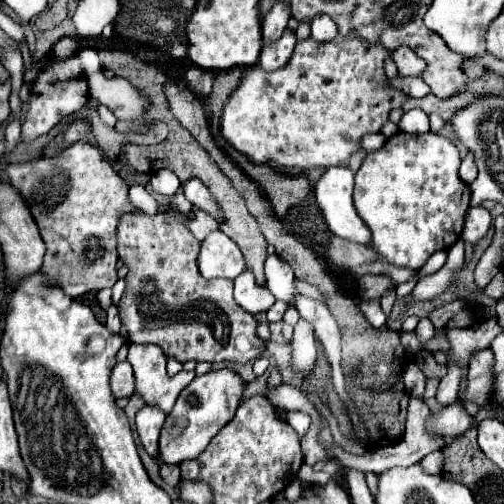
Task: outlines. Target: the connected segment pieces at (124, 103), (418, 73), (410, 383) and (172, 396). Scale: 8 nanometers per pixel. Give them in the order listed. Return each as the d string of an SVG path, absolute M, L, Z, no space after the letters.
M102 70L87 79L89 95L105 105L117 119L137 121L139 125L147 125L149 119L141 119L145 99L139 91L123 77L107 79Z
M405 45L393 51L393 61L399 69L399 75L403 75L403 77L423 77L423 69L427 65L419 55L415 55Z
M411 361L411 365L405 365L403 371L403 383L405 383L405 391L411 397L423 399L423 391L425 391L425 375L419 371L419 367Z
M131 343L127 361L135 375L135 395L139 395L145 405L159 407L167 415L171 413L179 393L195 377L193 371L181 371L175 377L167 375L165 353L157 345Z

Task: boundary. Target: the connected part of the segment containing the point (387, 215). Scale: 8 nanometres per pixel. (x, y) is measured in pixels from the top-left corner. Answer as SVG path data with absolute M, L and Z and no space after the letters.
M395 133L379 151L367 153L363 165L355 173L353 205L365 225L371 229L371 247L385 261L397 267L419 271L435 251L447 251L461 235L463 221L469 211L471 189L459 179L459 151L457 147L435 133L411 135Z

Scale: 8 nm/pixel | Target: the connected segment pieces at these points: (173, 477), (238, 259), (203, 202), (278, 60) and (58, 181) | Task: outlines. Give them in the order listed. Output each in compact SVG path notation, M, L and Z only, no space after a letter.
M161 465L161 477L171 485L175 487L179 483L179 465Z
M219 229L209 233L203 241L197 263L205 279L235 279L245 269L243 253Z
M195 177L187 179L187 181L183 183L183 193L185 193L185 197L187 197L195 207L207 211L213 219L221 217L219 205L215 203L213 195L211 195L209 189L203 185L203 181L199 181L199 179L195 179Z
M285 29L283 37L279 37L279 41L267 41L263 45L261 55L259 55L259 65L263 65L263 69L283 67L287 63L287 59L291 59L295 43L297 43L295 33Z
M77 141L59 157L13 165L13 189L27 203L47 245L41 271L49 277L51 285L63 289L69 297L115 285L115 263L119 259L115 251L117 221L121 213L135 207L127 197L127 183L97 147Z

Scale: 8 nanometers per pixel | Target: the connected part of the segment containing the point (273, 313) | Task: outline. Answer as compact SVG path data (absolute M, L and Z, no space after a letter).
M275 301L275 303L271 305L271 309L267 311L267 319L269 319L271 323L281 321L283 315L285 315L285 311L287 311L291 305L293 305L293 303L287 303L287 301Z

